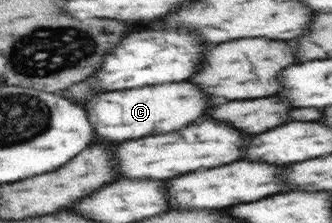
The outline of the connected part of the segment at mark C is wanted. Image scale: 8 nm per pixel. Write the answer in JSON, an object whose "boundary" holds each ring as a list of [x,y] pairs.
{"boundary":[[[176,82],[176,84],[158,84],[146,88],[130,88],[118,92],[100,92],[92,100],[87,100],[84,110],[98,138],[102,140],[134,140],[150,134],[174,132],[192,124],[202,116],[204,110],[210,108],[210,100],[204,96],[196,84]]]}

